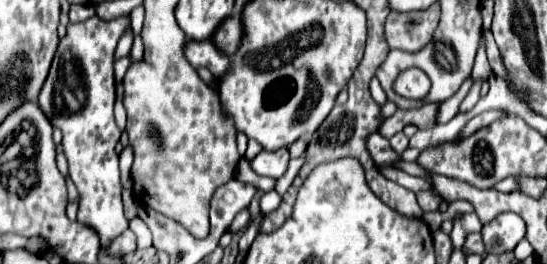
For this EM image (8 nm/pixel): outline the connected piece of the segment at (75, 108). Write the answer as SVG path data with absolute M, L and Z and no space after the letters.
M92 16L86 22L68 24L66 36L60 38L50 74L38 96L38 106L50 124L62 130L64 154L70 166L70 178L78 188L78 222L98 232L100 244L106 248L112 238L128 228L122 208L122 186L118 170L118 154L114 150L120 140L120 130L114 122L116 82L114 82L114 50L120 34L130 20L102 20Z

